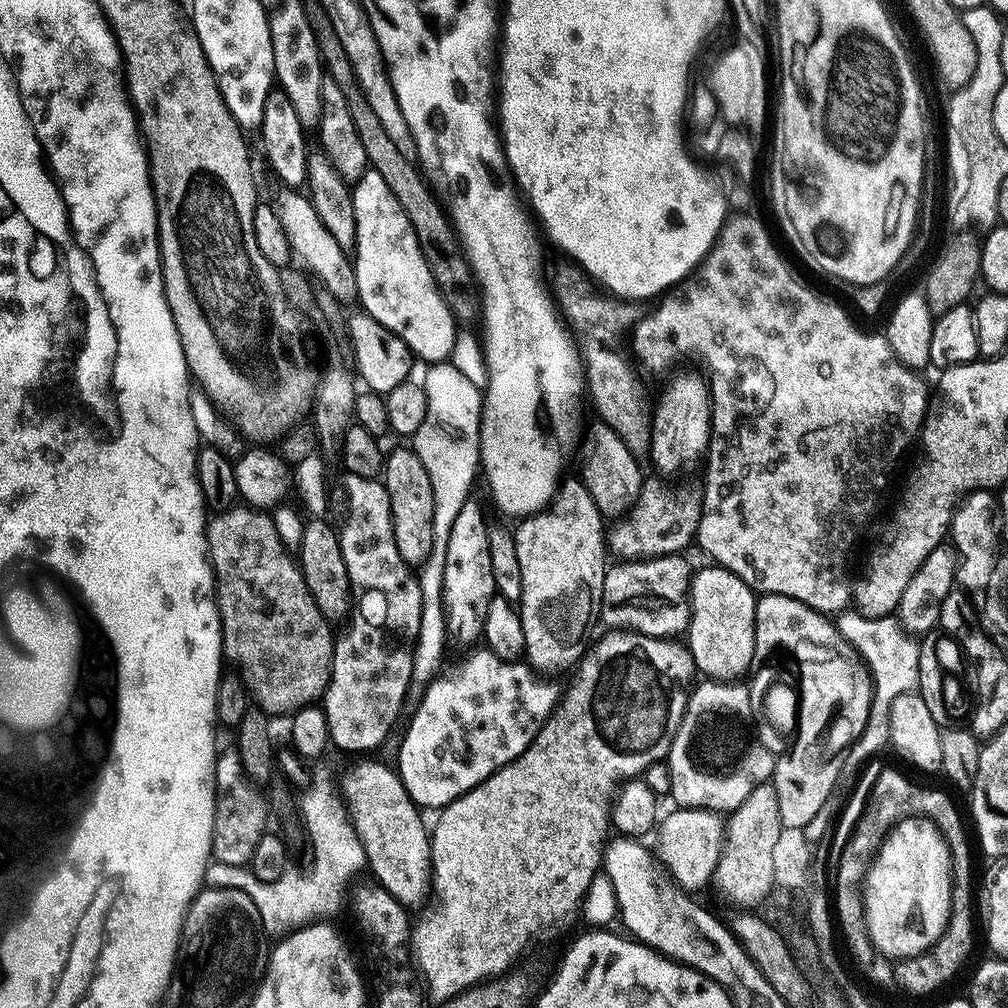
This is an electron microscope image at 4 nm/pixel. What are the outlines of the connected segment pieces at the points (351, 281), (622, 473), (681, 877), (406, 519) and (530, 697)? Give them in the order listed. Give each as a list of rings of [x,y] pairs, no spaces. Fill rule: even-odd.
[[[288,190],[285,191],[284,196],[279,200],[279,202],[276,202],[276,209],[277,212],[280,213],[280,221],[282,222],[283,230],[286,231],[287,240],[290,241],[293,253],[295,254],[295,257],[298,260],[302,260],[301,265],[315,278],[315,276],[320,280],[318,281],[324,288],[330,290],[331,294],[334,295],[337,301],[341,303],[341,305],[348,306],[348,304],[355,305],[357,303],[357,300],[359,299],[359,296],[357,294],[357,278],[356,278],[356,270],[355,265],[353,264],[353,261],[349,258],[349,255],[342,250],[342,248],[338,245],[338,242],[335,241],[333,237],[326,231],[326,226],[322,225],[322,222],[318,219],[318,214],[315,213],[313,204],[311,199],[304,195],[301,191],[298,190]]]
[[[596,422],[589,432],[587,429],[582,440],[582,452],[583,448],[584,465],[578,476],[588,487],[590,498],[594,498],[594,506],[598,506],[605,521],[616,522],[627,517],[632,507],[640,503],[640,491],[646,479],[645,473],[640,473],[641,461],[636,460],[630,450],[626,450],[626,442],[622,442],[612,427],[603,422]]]
[[[677,807],[658,824],[654,855],[664,865],[665,872],[677,881],[689,894],[699,893],[699,888],[709,887],[715,877],[720,852],[724,849],[725,821],[721,813],[709,812],[706,808]]]
[[[404,446],[385,455],[382,479],[390,494],[394,542],[398,542],[398,554],[402,554],[402,558],[410,566],[421,566],[426,562],[434,542],[434,489],[430,487],[430,474],[426,474],[422,458],[418,458],[411,447]]]
[[[487,650],[474,653],[449,676],[443,676],[423,689],[421,696],[424,697],[421,698],[404,734],[404,741],[400,744],[400,780],[421,810],[446,807],[486,778],[490,778],[490,774],[514,762],[514,758],[521,756],[530,742],[534,742],[538,730],[542,730],[548,715],[558,703],[558,688],[556,692],[554,685],[537,678],[527,663],[503,660]]]

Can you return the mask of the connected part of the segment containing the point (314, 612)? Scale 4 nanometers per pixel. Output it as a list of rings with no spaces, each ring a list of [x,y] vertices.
[[[233,506],[227,512],[213,515],[206,524],[208,533],[208,559],[212,562],[212,573],[216,575],[216,605],[220,607],[220,629],[224,635],[224,655],[230,661],[233,660],[235,667],[242,674],[245,685],[250,689],[254,697],[254,704],[257,709],[271,714],[273,717],[287,717],[300,708],[307,708],[315,705],[323,697],[328,689],[328,683],[332,677],[332,654],[334,651],[334,635],[332,636],[333,625],[324,617],[322,610],[314,602],[310,590],[306,586],[304,576],[300,573],[300,565],[284,548],[278,538],[272,516],[267,511],[257,510],[247,506]]]

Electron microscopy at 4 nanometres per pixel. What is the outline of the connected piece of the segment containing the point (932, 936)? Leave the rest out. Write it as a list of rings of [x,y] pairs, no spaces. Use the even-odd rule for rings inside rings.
[[[908,816],[889,829],[864,876],[862,895],[869,938],[885,957],[916,956],[943,934],[952,909],[952,860],[934,821]]]

